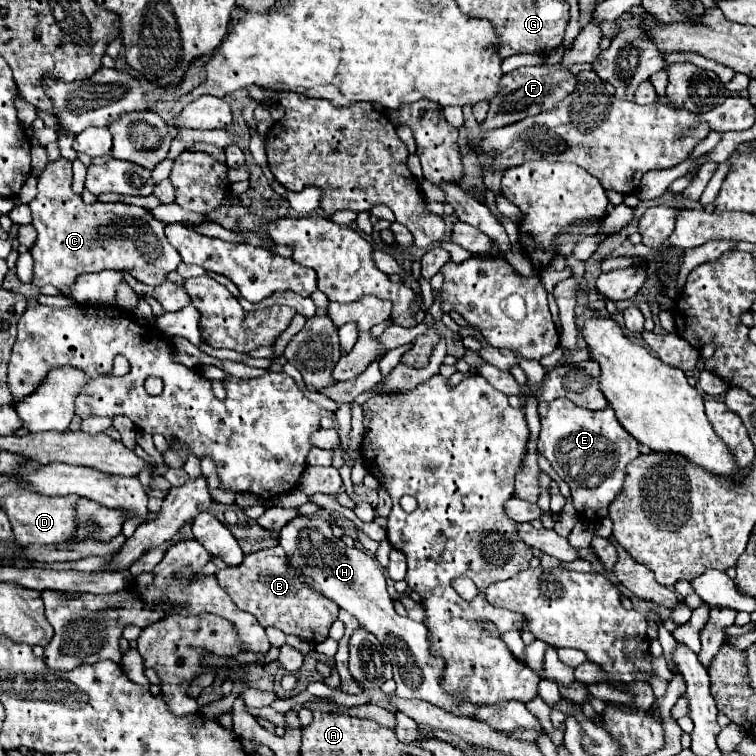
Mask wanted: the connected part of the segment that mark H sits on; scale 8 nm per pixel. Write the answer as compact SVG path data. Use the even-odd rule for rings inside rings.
M302 515L294 517L292 521L288 521L288 525L284 525L278 541L284 547L292 567L296 567L302 573L308 585L312 585L316 591L322 591L326 597L336 601L338 607L346 609L360 621L360 627L378 637L384 653L388 655L394 667L396 697L422 699L464 717L476 713L474 703L462 699L460 695L450 695L442 689L440 675L444 669L444 661L432 655L428 645L426 625L410 617L400 617L394 611L394 603L390 601L390 595L386 591L384 571L376 565L374 557L370 557L360 547L348 547L344 541L340 545L332 535L330 523L318 517L302 517Z

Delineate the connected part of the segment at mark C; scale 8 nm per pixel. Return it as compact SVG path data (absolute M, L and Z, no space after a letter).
M66 159L48 163L44 173L38 177L38 195L30 203L30 209L34 217L32 225L38 231L38 241L30 251L34 257L32 285L36 287L54 285L60 289L60 285L72 285L72 281L76 281L76 277L82 273L104 271L104 269L126 271L136 281L150 285L150 287L158 287L166 281L168 273L176 271L178 263L182 261L180 253L172 245L168 245L164 237L166 225L156 221L148 209L126 205L126 203L100 203L100 201L96 201L94 205L86 205L82 197L72 191L72 163Z

